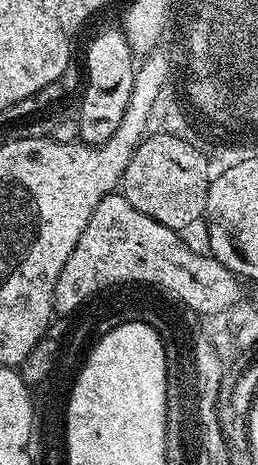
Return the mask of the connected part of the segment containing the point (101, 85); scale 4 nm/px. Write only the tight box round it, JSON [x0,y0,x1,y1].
[79,30,134,145]

